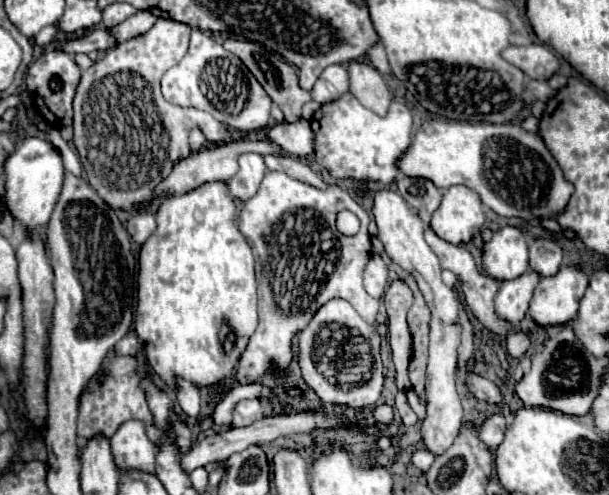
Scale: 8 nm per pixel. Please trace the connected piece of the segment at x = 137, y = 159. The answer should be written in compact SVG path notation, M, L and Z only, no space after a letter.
M158 19L154 27L138 39L128 39L114 49L104 51L104 55L82 73L76 97L74 97L74 143L80 153L80 161L88 175L88 183L96 193L114 209L138 209L146 207L152 197L152 189L170 173L170 169L184 157L190 155L188 135L194 127L202 129L206 141L224 143L230 139L228 127L216 121L210 113L200 109L182 111L178 105L160 99L160 75L168 67L178 63L190 41L190 27L172 19Z

